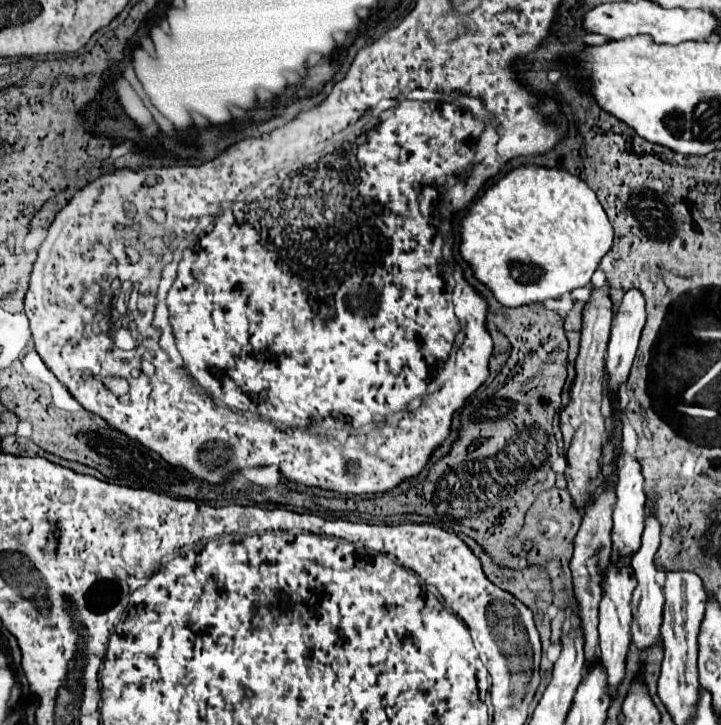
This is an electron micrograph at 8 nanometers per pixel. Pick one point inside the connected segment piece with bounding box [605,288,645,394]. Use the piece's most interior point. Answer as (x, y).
(629, 320)

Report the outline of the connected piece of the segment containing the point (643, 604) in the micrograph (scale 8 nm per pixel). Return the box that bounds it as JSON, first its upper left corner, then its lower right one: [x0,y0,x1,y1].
[631,506,665,648]

